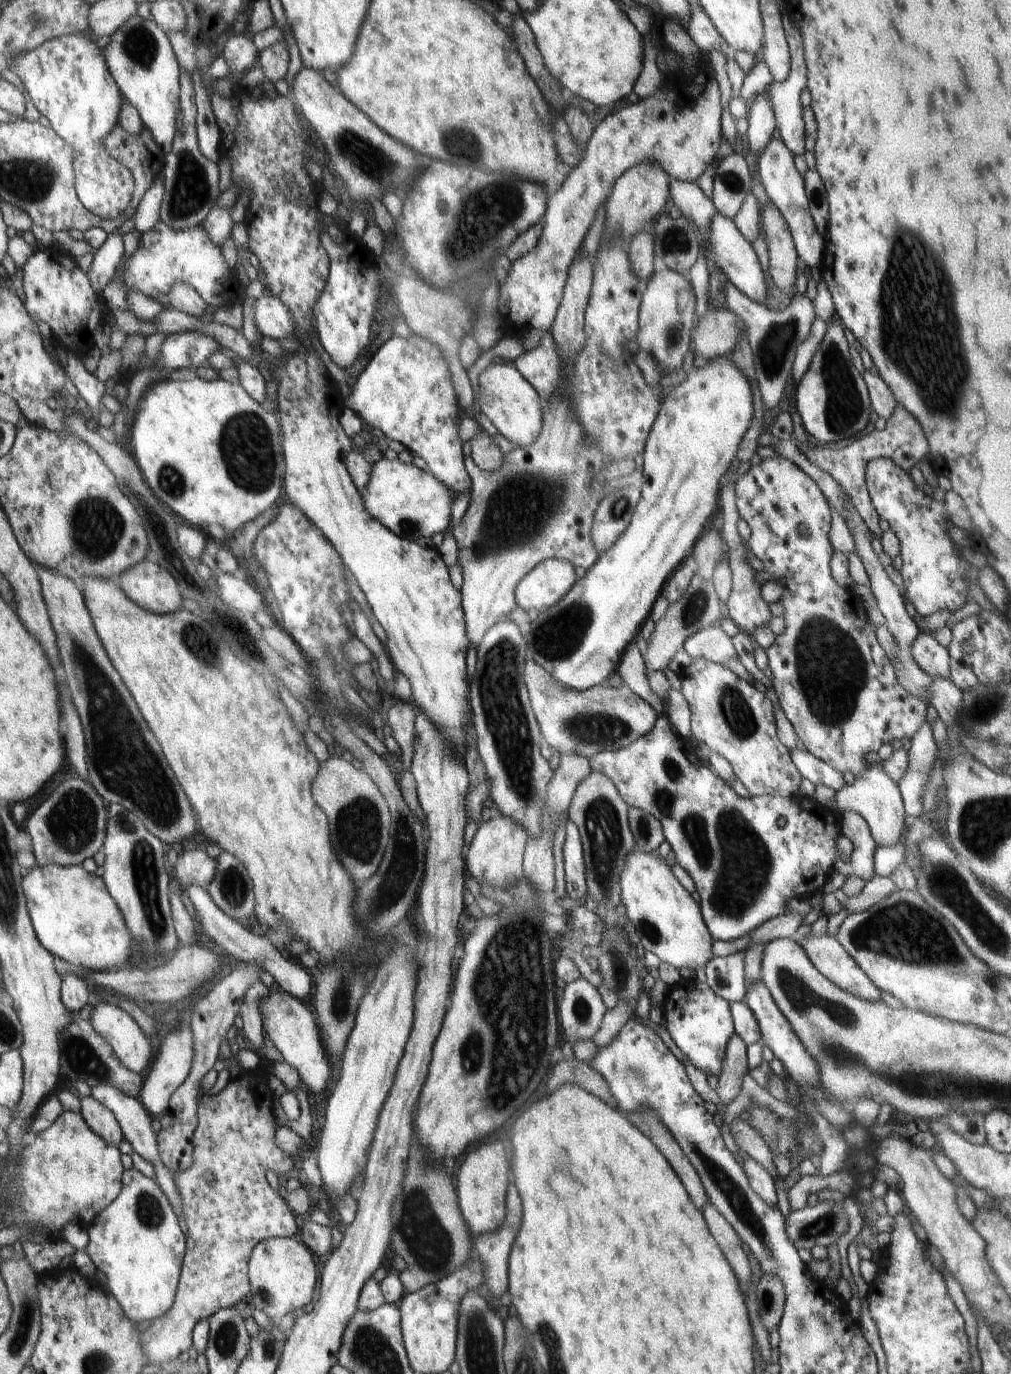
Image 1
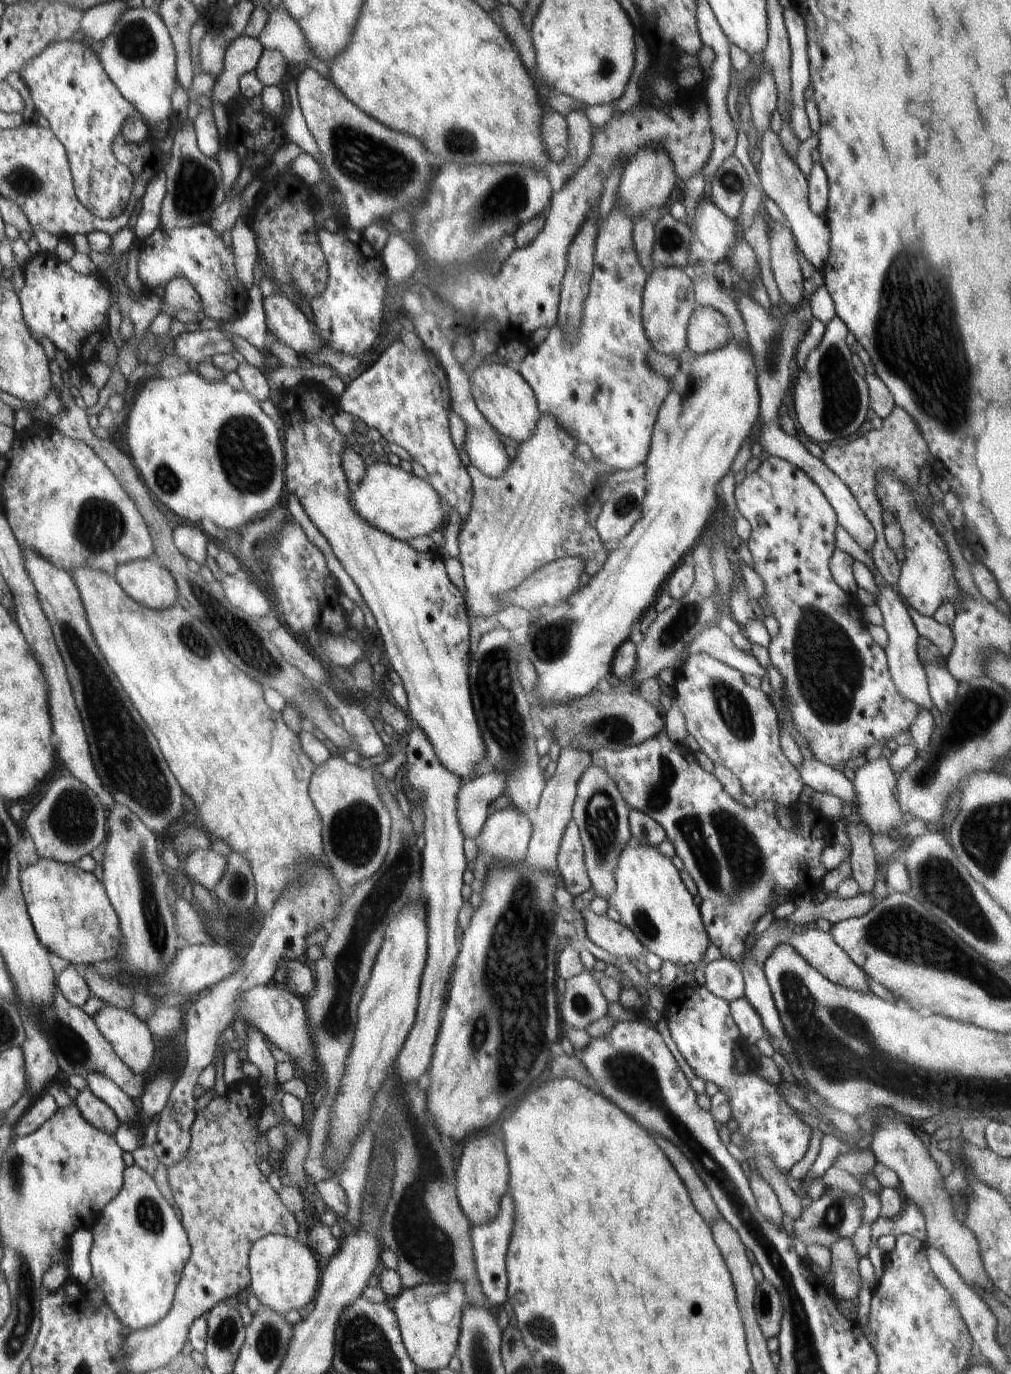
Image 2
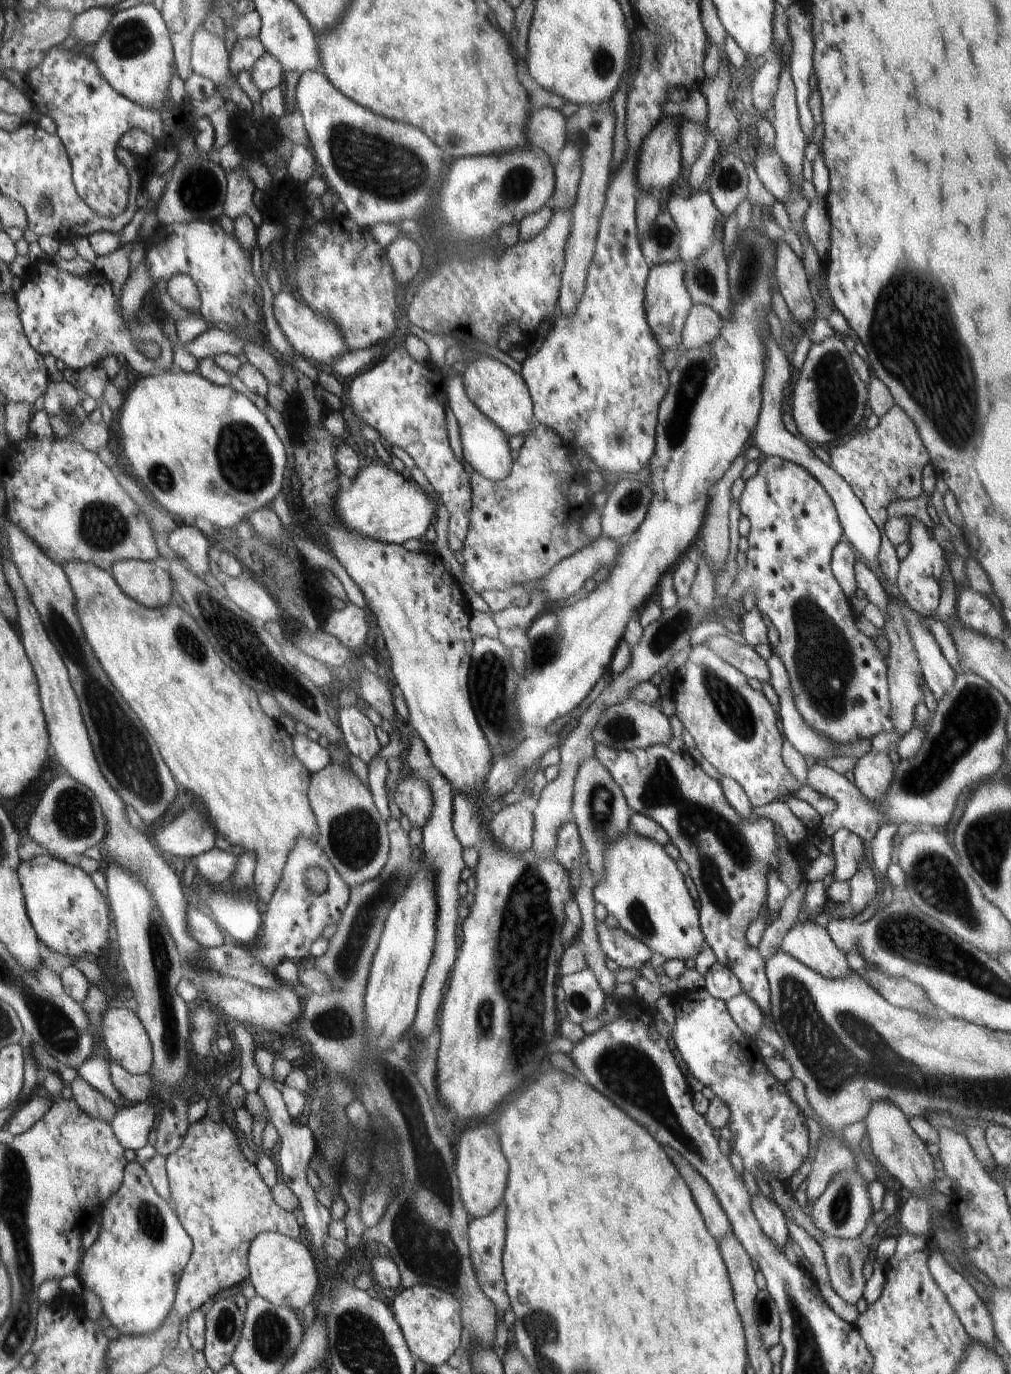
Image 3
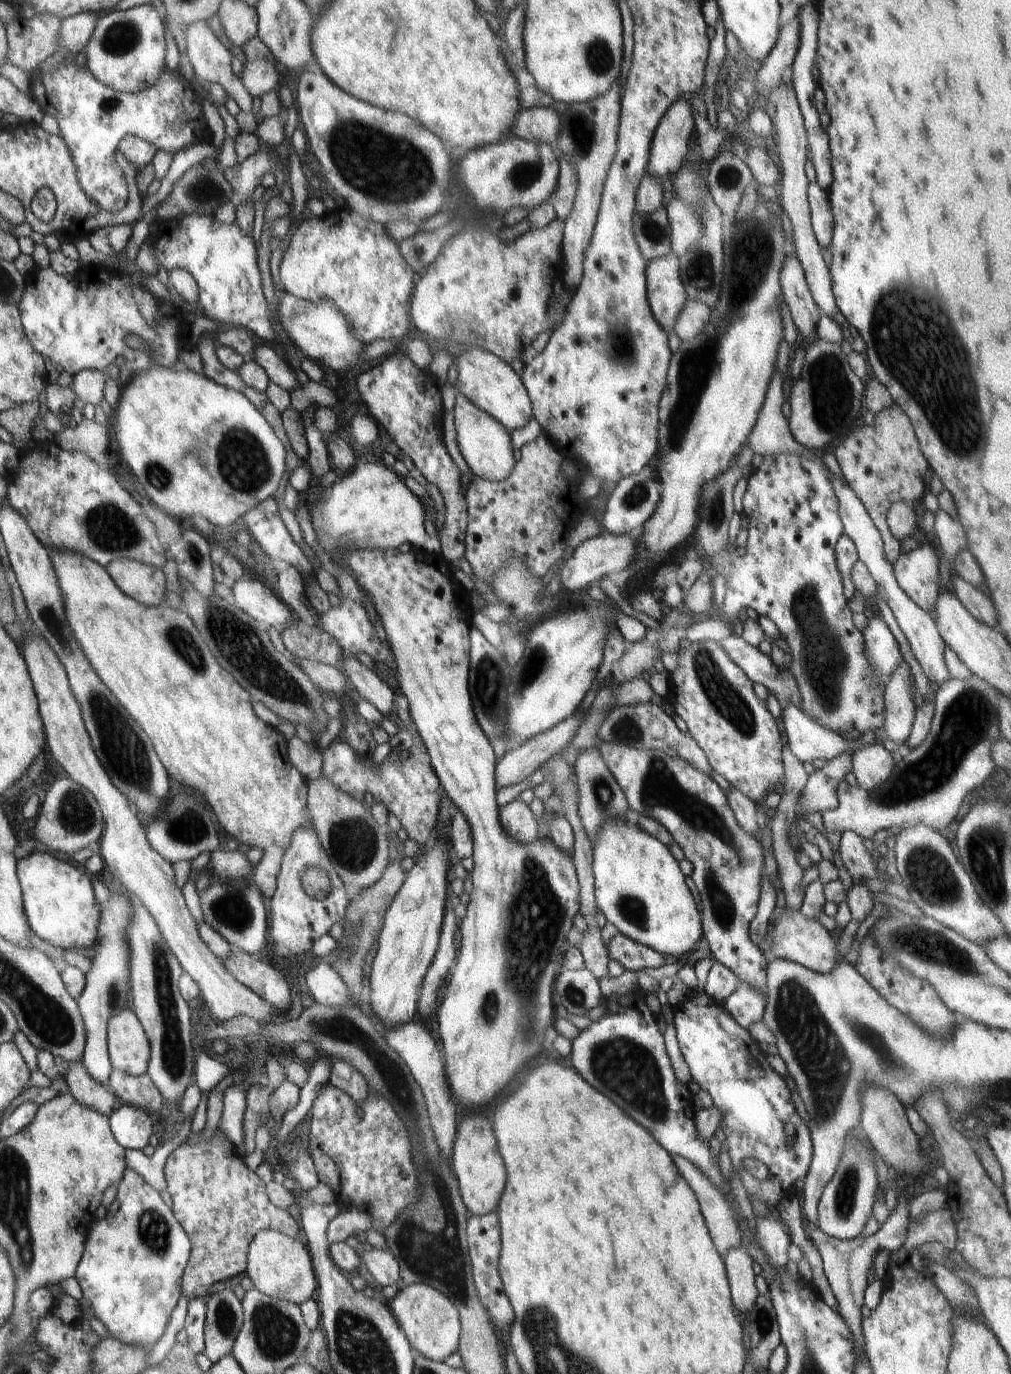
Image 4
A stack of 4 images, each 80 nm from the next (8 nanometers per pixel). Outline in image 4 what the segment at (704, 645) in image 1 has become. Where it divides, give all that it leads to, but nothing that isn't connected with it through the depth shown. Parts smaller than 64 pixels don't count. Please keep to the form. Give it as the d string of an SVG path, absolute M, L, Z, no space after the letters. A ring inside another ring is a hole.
M732 634L717 643L753 683L762 684L776 696L782 709L794 705L801 710L801 694L788 667L779 669L770 655L763 654L740 635Z

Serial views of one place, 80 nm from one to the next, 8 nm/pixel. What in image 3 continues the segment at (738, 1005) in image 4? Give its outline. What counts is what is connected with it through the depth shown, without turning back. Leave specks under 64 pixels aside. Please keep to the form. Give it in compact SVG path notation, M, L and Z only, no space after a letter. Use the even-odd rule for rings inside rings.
M742 991L738 996L725 1001L731 1017L747 1037L756 1039L764 1024L765 1016L759 1006Z

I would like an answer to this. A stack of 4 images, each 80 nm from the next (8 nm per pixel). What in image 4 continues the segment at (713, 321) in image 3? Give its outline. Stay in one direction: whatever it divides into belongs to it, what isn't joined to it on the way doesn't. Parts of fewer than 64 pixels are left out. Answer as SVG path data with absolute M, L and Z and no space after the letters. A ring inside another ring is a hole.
M687 299L674 327L681 342L696 338L705 329L710 320L710 311L703 302Z

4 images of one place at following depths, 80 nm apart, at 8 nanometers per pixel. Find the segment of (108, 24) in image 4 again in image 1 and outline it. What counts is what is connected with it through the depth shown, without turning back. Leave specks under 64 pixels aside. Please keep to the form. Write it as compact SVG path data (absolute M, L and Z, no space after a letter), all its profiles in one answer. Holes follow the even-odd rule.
M139 15L130 17L120 28L111 34L110 42L103 55L112 78L116 81L118 88L138 111L144 126L152 133L154 141L159 144L164 152L170 152L176 131L176 116L179 110L179 71L181 68L176 61L176 55L164 32L152 19L144 19Z

